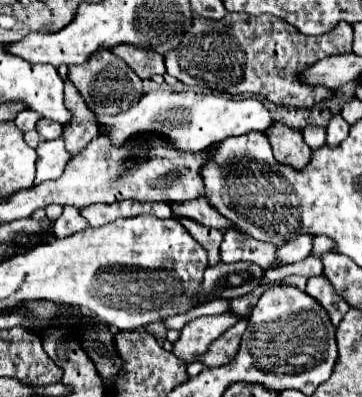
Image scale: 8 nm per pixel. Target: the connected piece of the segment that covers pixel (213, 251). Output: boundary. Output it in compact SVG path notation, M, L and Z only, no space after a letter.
M176 217L176 221L180 221L180 225L208 251L208 265L216 265L220 261L220 241L222 241L222 231L220 229L208 229L200 223L196 223L194 219L188 217Z

